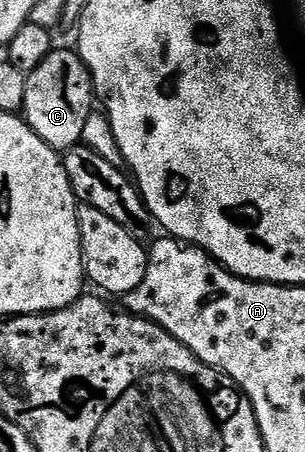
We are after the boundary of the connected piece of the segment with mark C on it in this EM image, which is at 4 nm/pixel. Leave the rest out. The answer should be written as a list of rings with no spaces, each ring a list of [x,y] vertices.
[[[52,49],[50,54],[45,55],[37,64],[37,68],[33,68],[25,78],[23,83],[23,109],[21,117],[33,132],[37,132],[37,136],[41,136],[41,140],[45,140],[45,144],[49,144],[56,152],[66,152],[83,140],[83,129],[85,128],[85,120],[87,115],[92,113],[91,98],[93,102],[93,87],[91,85],[91,73],[87,71],[87,65],[79,58],[78,53],[74,49],[59,50]]]

